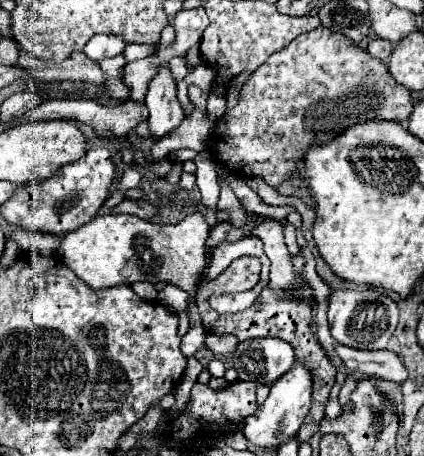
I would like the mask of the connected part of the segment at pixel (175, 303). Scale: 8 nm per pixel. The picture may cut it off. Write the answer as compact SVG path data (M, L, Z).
M165 286L165 290L159 292L159 302L173 312L187 310L187 294L177 286Z

